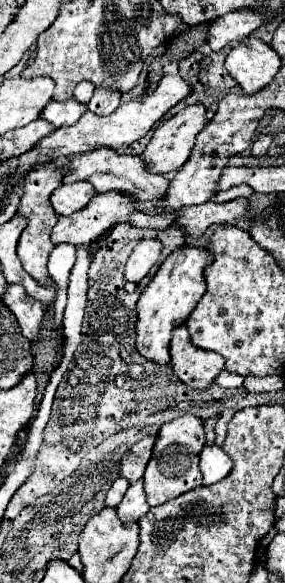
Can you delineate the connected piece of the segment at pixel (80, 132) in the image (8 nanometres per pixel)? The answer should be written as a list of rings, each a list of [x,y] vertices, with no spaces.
[[[178,74],[176,76],[164,76],[158,82],[158,88],[154,92],[138,96],[138,98],[134,98],[130,102],[120,104],[108,116],[98,116],[94,112],[86,112],[76,124],[64,126],[64,128],[56,128],[52,134],[42,138],[42,142],[38,142],[38,146],[34,150],[18,156],[18,166],[22,166],[22,164],[24,166],[34,166],[34,162],[48,162],[54,156],[68,156],[68,154],[76,154],[76,152],[86,152],[86,150],[94,150],[96,146],[106,146],[106,148],[114,148],[114,150],[120,150],[122,146],[130,146],[132,142],[136,142],[142,136],[146,136],[148,130],[174,104],[178,104],[188,92],[190,92],[190,86]]]

